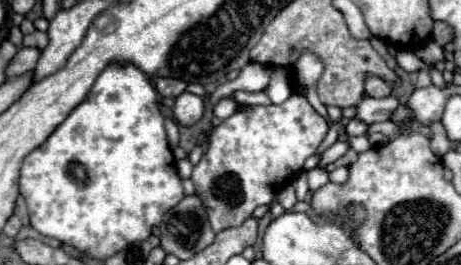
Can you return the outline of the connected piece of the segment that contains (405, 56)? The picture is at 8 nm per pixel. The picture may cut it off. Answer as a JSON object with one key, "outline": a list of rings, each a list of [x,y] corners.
{"outline":[[[401,50],[399,54],[397,54],[397,62],[399,62],[399,66],[405,70],[405,72],[417,72],[417,70],[427,70],[429,72],[429,64],[427,62],[423,62],[417,54],[413,54],[413,52],[405,52],[405,50]]]}

